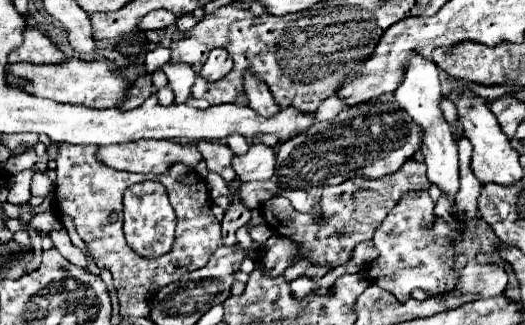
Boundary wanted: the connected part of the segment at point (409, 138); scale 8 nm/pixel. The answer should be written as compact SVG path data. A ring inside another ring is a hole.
M364 102L358 106L344 108L332 122L316 122L310 130L298 134L292 140L280 144L276 156L276 170L270 180L248 182L238 188L242 202L254 210L266 202L266 188L272 196L284 190L306 190L312 186L322 186L334 176L344 178L380 178L394 174L410 160L422 146L420 126L398 106L398 102Z

